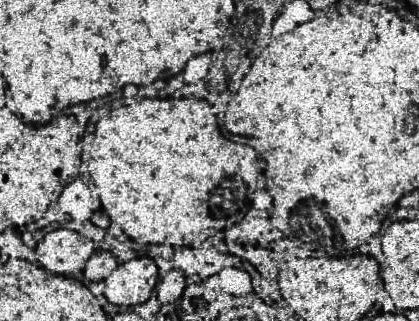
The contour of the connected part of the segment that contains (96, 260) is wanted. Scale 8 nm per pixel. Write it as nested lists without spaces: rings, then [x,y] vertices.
[[[96,249],[94,253],[92,253],[92,257],[90,257],[90,261],[86,263],[86,267],[84,267],[84,277],[88,279],[88,281],[92,281],[92,283],[102,283],[114,269],[116,269],[116,259],[114,259],[114,255],[110,255],[108,251],[104,251],[104,249]]]

